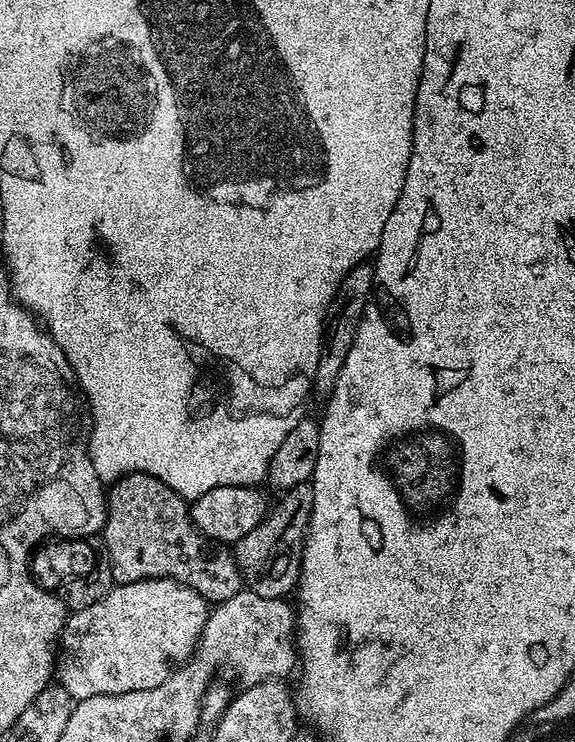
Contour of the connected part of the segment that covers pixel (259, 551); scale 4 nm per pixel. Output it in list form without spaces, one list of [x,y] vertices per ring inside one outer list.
[[[311,483],[294,486],[283,493],[281,500],[284,501],[277,508],[275,505],[264,521],[234,546],[234,555],[245,585],[254,594],[275,600],[295,593],[300,582],[300,552],[304,548],[304,535],[308,533],[314,502]]]

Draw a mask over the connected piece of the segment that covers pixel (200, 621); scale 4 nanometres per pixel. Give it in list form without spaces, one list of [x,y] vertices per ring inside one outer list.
[[[139,580],[129,584],[116,584],[102,599],[94,602],[94,606],[86,606],[82,610],[72,612],[65,619],[64,629],[60,635],[60,643],[58,645],[58,655],[54,660],[55,679],[60,687],[66,690],[66,694],[72,696],[73,701],[94,698],[104,694],[130,694],[138,690],[154,690],[154,686],[162,686],[162,682],[166,682],[166,678],[172,675],[174,669],[183,664],[195,652],[196,643],[200,640],[202,633],[204,633],[209,611],[210,605],[208,601],[202,598],[202,594],[198,594],[193,588],[187,588],[184,584],[179,584],[177,580]]]

